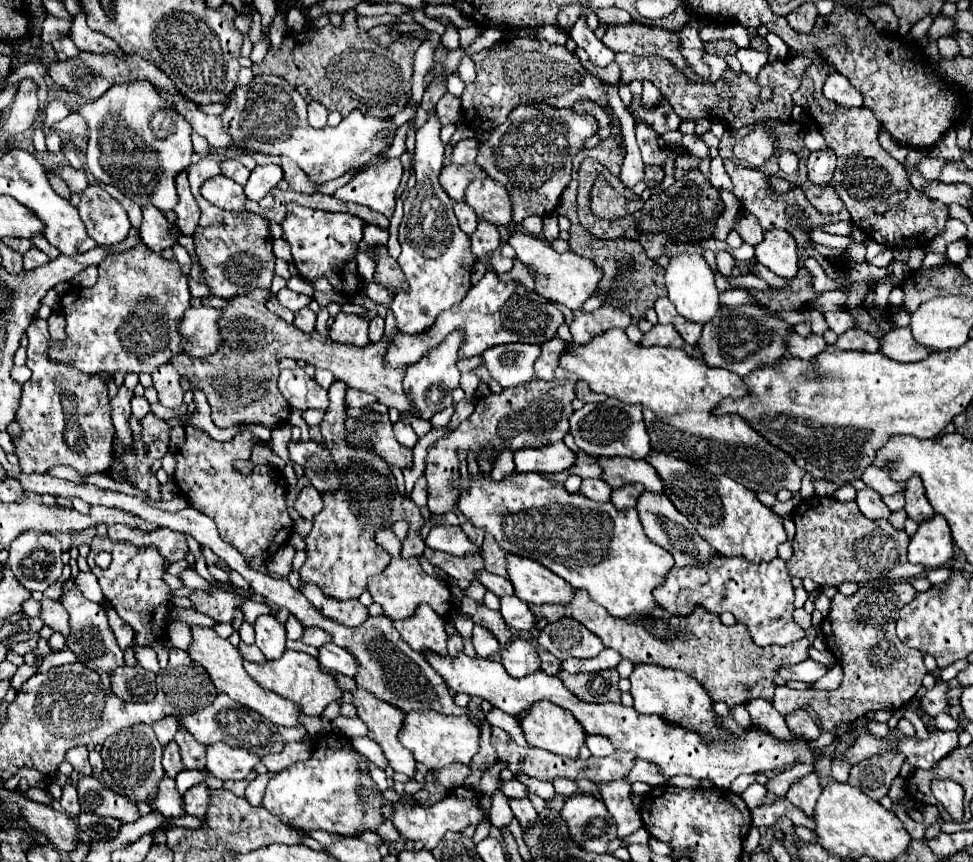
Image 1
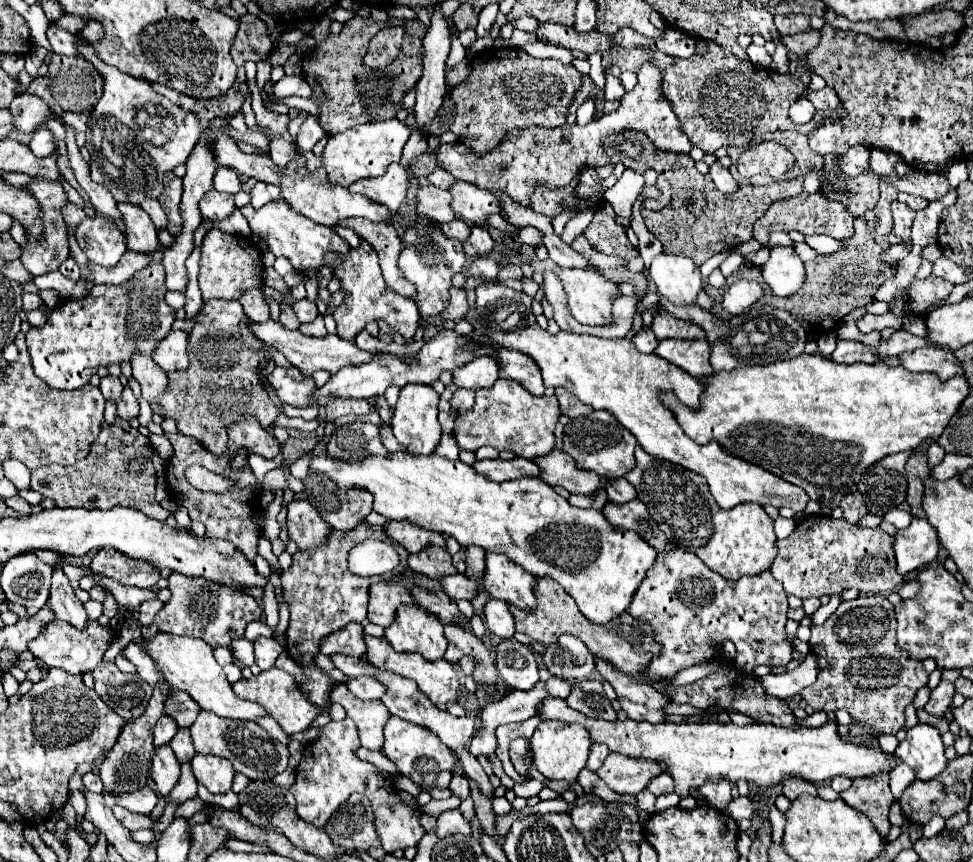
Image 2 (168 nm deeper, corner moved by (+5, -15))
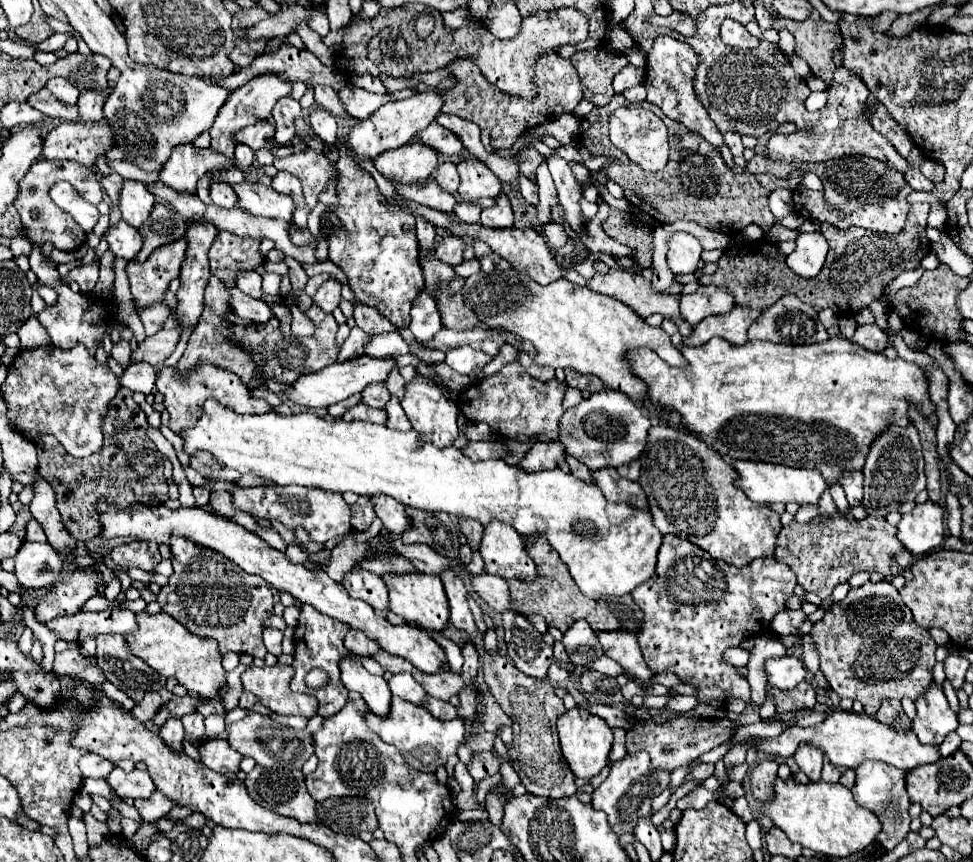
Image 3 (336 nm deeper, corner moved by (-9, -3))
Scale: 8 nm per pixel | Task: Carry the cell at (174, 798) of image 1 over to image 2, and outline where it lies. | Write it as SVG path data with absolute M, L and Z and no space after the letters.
M141 788L137 792L129 792L129 794L121 794L117 796L117 802L127 808L129 812L135 812L135 814L143 814L143 816L149 816L151 810L157 806L159 798L157 794L151 790L151 788Z

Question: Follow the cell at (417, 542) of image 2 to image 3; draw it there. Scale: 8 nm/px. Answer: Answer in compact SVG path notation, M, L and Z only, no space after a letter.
M371 496L377 518L383 522L383 528L401 536L409 528L409 518L405 514L403 504L399 504L391 496Z

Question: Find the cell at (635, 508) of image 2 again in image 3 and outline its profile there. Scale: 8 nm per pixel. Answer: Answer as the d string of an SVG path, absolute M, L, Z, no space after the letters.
M601 468L591 472L595 476L595 484L601 488L603 496L609 502L627 502L631 506L637 506L641 510L647 508L647 498L639 482L631 482L627 478L621 478L615 468Z

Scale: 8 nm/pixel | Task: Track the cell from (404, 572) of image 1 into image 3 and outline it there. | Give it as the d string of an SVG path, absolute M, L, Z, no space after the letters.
M351 570L343 578L343 586L347 594L351 594L357 600L363 600L371 604L375 610L387 610L389 598L387 598L387 586L383 584L381 576L375 576L367 570Z

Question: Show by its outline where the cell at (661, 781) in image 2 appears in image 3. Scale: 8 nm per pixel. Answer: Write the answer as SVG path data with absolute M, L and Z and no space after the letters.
M699 764L699 766L693 768L691 778L697 780L697 782L703 782L703 780L707 780L709 776L713 776L713 770L715 770L715 764Z

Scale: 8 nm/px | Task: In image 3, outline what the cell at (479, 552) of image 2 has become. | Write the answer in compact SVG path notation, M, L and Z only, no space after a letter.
M459 520L459 528L461 534L467 538L471 550L477 550L483 536L483 524L479 524L479 520Z

